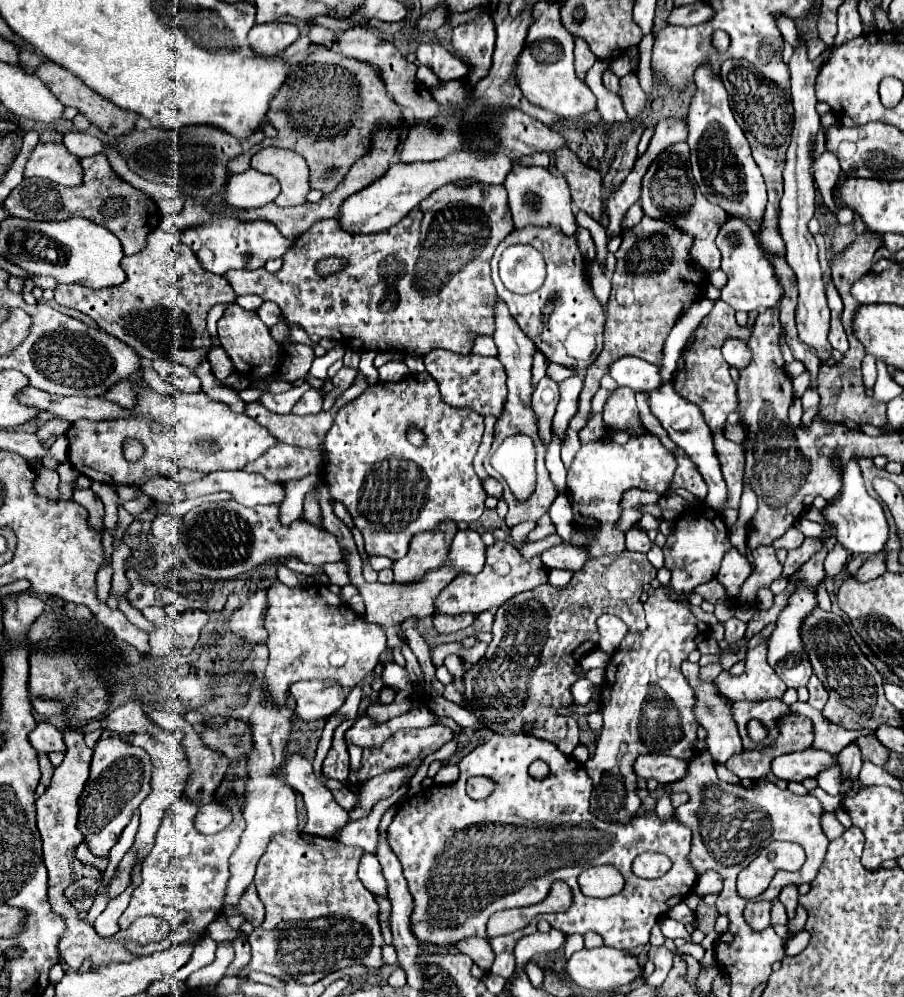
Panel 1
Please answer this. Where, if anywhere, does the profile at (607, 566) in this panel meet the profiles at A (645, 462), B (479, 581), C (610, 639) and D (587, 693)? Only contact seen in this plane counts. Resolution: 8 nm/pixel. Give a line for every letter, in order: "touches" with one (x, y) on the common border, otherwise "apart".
A: touches (606, 555)
B: touches (518, 594)
C: touches (612, 615)
D: touches (572, 686)

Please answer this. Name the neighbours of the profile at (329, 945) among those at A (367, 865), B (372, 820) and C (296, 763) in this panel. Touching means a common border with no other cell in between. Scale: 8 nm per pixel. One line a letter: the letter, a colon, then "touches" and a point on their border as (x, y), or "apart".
A: touches (361, 880)
B: touches (350, 845)
C: touches (317, 835)

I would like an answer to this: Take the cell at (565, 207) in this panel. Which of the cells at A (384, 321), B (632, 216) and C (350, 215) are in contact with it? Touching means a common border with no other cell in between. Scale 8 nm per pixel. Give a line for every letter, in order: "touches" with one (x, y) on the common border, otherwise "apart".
A: touches (508, 206)
B: apart
C: touches (510, 172)

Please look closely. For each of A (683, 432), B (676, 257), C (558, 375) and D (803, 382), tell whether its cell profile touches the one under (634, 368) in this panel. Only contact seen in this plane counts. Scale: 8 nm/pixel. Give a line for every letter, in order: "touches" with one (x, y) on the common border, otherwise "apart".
A: touches (657, 389)
B: touches (633, 356)
C: apart
D: apart

